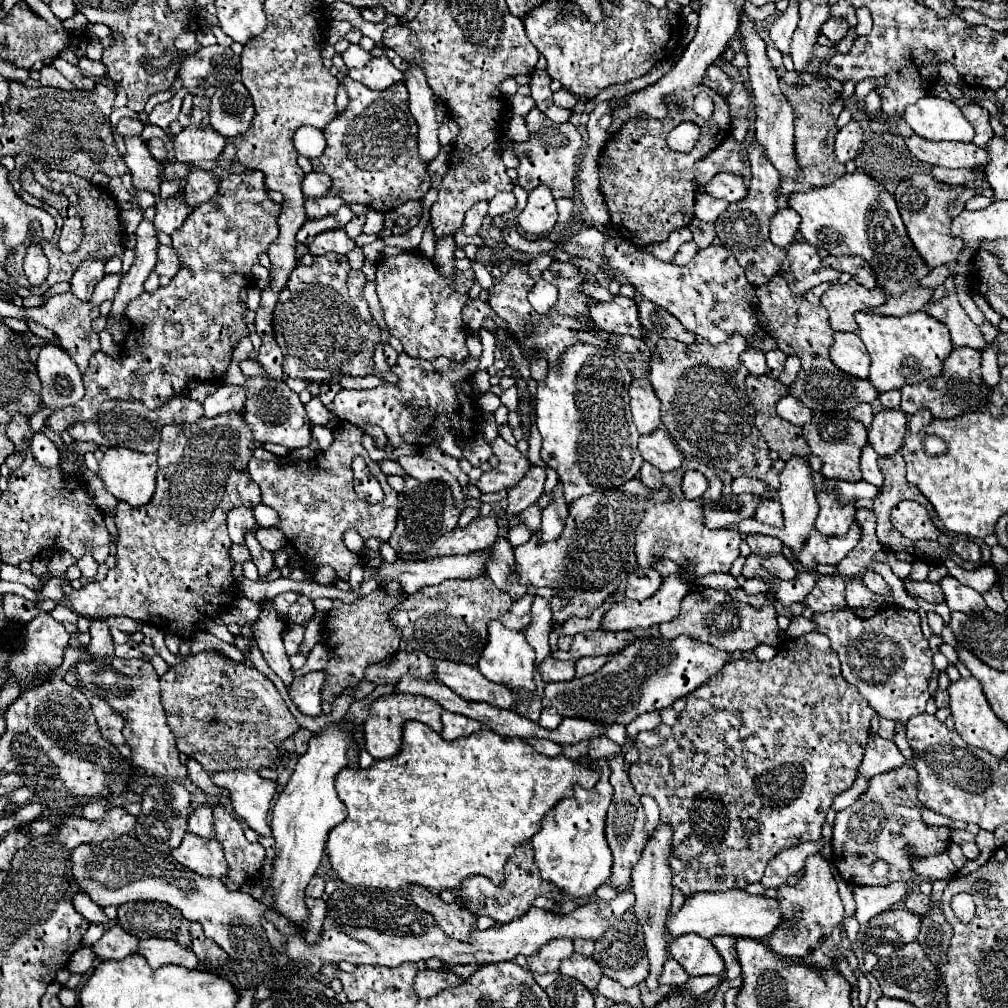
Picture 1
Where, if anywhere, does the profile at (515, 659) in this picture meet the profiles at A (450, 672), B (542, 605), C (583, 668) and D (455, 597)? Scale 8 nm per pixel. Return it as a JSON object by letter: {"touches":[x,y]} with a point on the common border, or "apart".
{"A":{"touches":[502,683]},"B":{"touches":[530,647]},"C":"apart","D":{"touches":[487,634]}}

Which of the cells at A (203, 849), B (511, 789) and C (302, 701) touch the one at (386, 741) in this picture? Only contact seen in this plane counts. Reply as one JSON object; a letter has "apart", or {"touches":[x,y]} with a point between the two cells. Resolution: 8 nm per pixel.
{"A":"apart","B":{"touches":[402,736]},"C":"apart"}

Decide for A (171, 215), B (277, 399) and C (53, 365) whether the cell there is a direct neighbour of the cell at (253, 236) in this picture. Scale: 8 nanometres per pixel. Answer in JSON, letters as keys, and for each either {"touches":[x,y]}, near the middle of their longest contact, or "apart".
{"A":{"touches":[182,224]},"B":{"touches":[232,354]},"C":{"touches":[79,399]}}

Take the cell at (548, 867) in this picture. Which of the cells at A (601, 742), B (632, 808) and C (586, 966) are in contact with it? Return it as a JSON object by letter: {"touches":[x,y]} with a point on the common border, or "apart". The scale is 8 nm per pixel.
{"A":{"touches":[595,760]},"B":{"touches":[605,819]},"C":"apart"}

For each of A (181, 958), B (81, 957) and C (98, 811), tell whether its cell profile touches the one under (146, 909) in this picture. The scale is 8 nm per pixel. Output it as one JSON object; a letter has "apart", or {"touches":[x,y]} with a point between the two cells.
{"A":{"touches":[166,938]},"B":"apart","C":"apart"}

